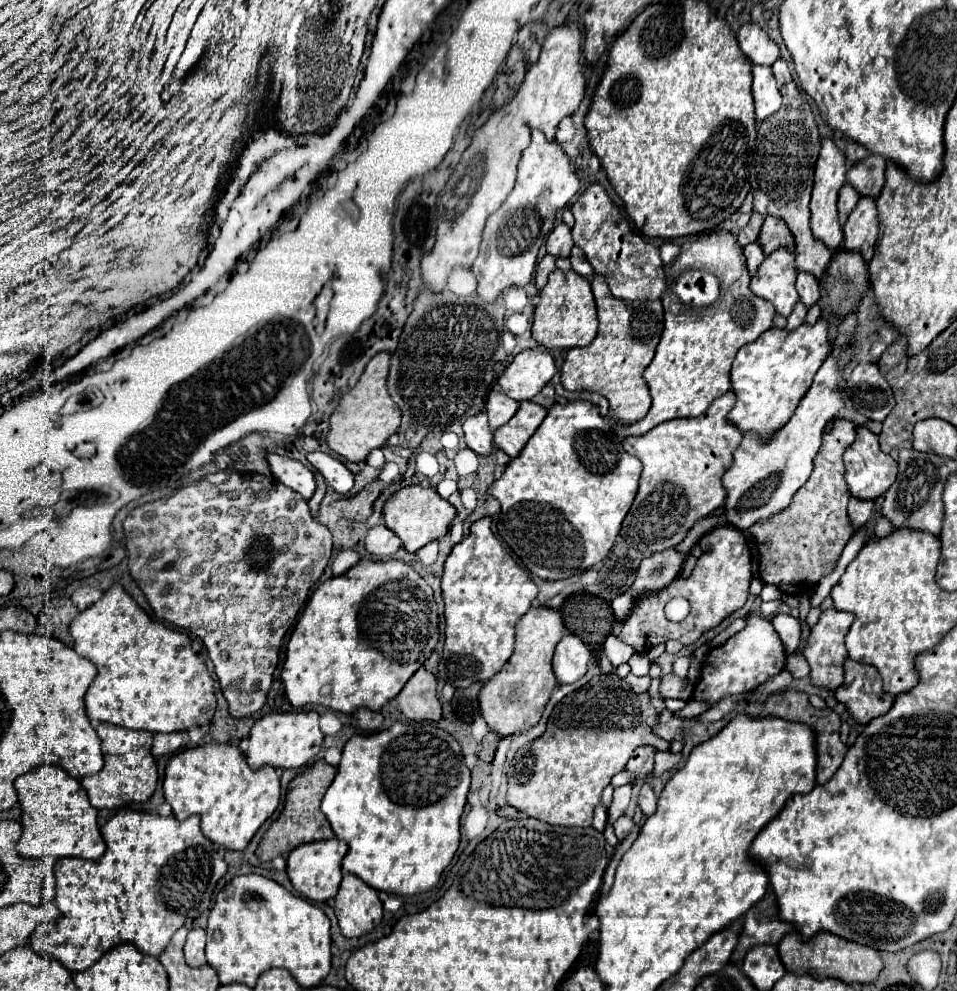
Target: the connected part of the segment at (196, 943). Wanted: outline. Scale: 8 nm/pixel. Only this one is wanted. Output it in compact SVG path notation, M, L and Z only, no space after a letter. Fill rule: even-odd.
M190 929L186 945L184 945L186 963L190 967L202 967L202 965L206 965L204 945L206 945L206 931L204 929Z

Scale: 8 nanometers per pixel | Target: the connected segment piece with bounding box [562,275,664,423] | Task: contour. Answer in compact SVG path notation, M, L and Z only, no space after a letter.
M594 275L592 293L598 307L598 335L586 347L570 349L562 365L562 385L568 391L596 391L610 401L610 417L622 423L634 423L646 417L650 409L650 389L642 377L654 359L662 337L664 311L660 301L622 301L608 293L604 277Z

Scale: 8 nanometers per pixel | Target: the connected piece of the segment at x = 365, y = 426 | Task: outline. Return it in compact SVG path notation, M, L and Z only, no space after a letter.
M390 353L374 355L368 361L358 383L348 393L342 395L336 411L330 417L330 431L326 443L334 453L352 463L362 463L372 449L384 447L388 437L400 431L400 419L402 419L400 409L386 391L388 369L390 369Z

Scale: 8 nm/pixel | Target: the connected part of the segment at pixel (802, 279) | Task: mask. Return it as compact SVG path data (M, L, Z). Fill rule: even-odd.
M798 273L796 289L798 289L800 301L804 301L804 305L808 307L820 299L820 285L812 273Z

